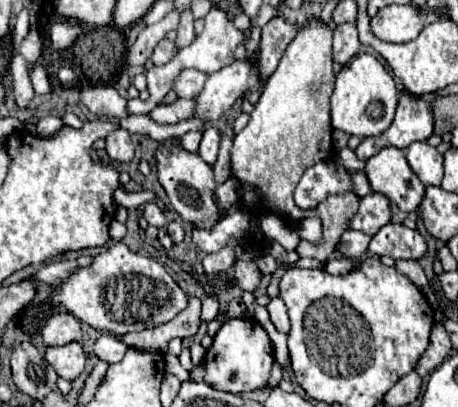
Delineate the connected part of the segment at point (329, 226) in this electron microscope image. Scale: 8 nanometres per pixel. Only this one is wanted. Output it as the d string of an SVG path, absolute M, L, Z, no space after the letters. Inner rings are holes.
M316 16L306 18L296 38L288 44L278 68L268 78L248 124L238 136L234 136L232 146L232 178L254 186L262 210L274 212L286 222L292 220L292 224L306 216L322 218L324 242L310 244L302 240L296 248L300 256L312 256L322 262L326 262L334 252L342 232L346 230L348 218L358 210L358 196L354 194L330 196L314 210L300 210L294 204L294 188L302 172L320 160L334 158L330 124L330 96L336 80L332 70L332 30L332 24L326 24Z

